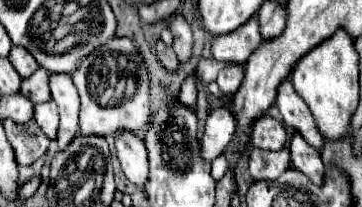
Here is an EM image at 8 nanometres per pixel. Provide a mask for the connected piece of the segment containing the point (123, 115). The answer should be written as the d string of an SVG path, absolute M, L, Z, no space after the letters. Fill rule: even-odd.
M114 39L108 45L96 49L82 61L80 69L72 73L72 79L82 99L80 135L108 137L120 131L138 133L148 125L152 115L150 73L132 39Z

